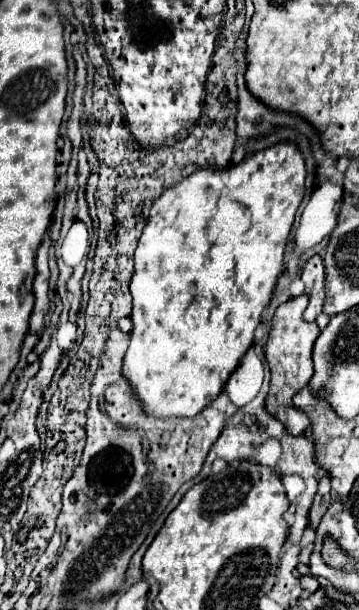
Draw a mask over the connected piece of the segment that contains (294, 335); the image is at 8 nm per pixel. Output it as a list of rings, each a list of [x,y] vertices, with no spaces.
[[[306,295],[288,299],[286,303],[282,303],[272,317],[270,337],[264,345],[264,357],[272,371],[270,391],[266,395],[266,409],[286,427],[290,435],[302,435],[308,429],[308,419],[306,415],[300,415],[300,411],[292,407],[292,397],[300,389],[304,389],[308,385],[308,379],[312,377],[312,347],[314,347],[316,337],[320,335],[320,329],[316,323],[306,323],[302,319],[306,305],[308,305]]]

